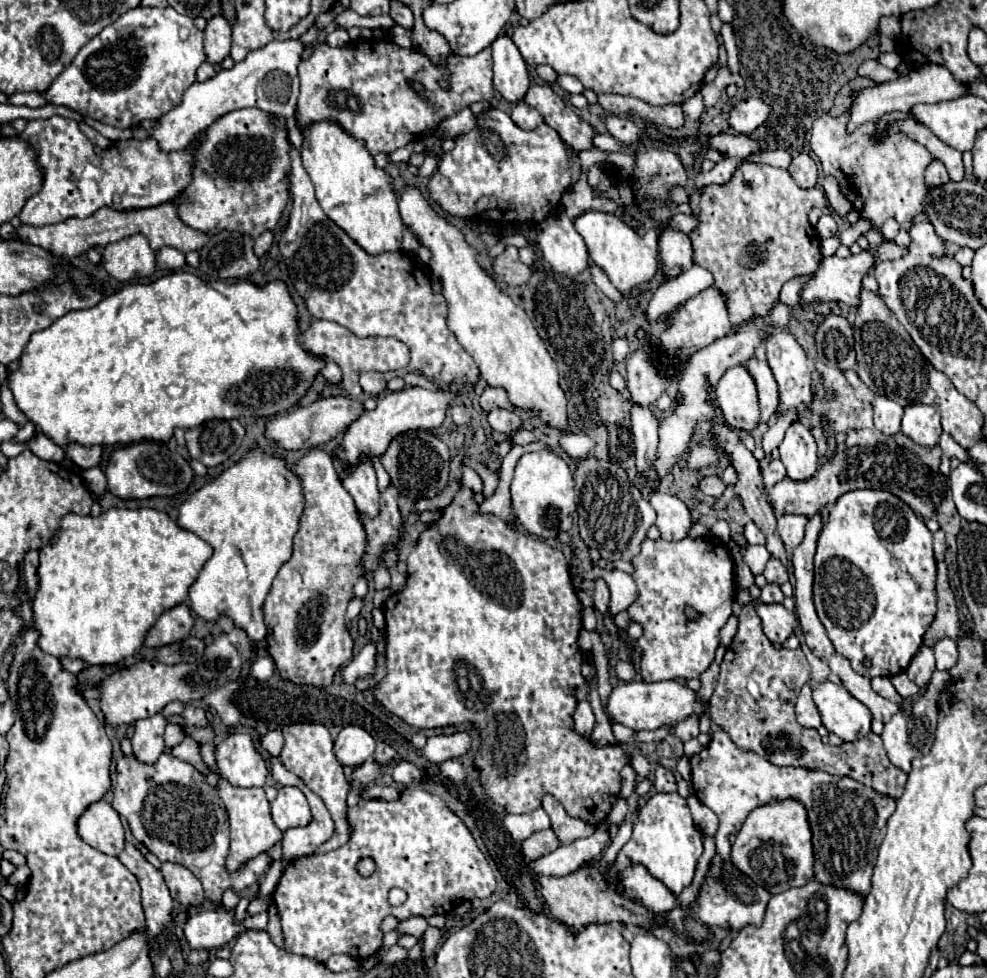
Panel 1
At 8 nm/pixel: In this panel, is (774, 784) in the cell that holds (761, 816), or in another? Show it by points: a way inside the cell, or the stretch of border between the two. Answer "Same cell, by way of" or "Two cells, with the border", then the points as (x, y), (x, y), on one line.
Two cells, with the border (738, 831), (742, 828), (746, 817), (756, 807), (780, 802), (784, 799), (795, 799), (797, 802)

